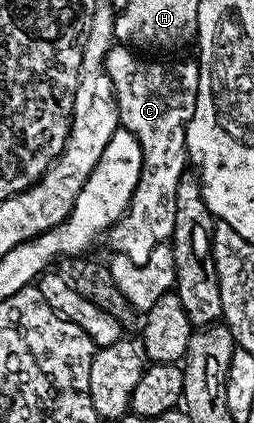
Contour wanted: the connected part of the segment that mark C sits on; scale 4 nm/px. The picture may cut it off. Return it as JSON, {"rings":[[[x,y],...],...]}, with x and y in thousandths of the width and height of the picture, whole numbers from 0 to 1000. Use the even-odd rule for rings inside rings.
{"rings":[[[453,109],[417,132],[417,173],[449,206],[449,229],[465,243],[465,288],[551,336],[559,357],[559,409],[551,430],[512,470],[496,504],[425,541],[445,593],[472,605],[520,610],[520,619],[559,624],[622,577],[650,577],[685,551],[693,525],[693,440],[717,428],[740,397],[732,366],[732,303],[748,296],[772,260],[772,222],[787,203],[776,139],[701,142],[689,151],[650,151],[638,142],[571,142],[571,130],[492,109]]]}

